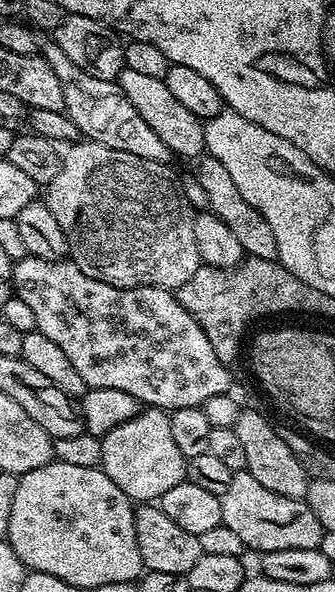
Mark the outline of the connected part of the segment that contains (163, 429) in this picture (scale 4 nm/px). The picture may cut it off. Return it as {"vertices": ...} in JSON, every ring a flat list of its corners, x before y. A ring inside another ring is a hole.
{"vertices":[[155,407,141,408,136,416,114,427,100,442,102,459,99,468,118,483,120,490,136,503,159,502,170,487,186,480,186,459,178,451,170,436,170,416,165,410]]}

